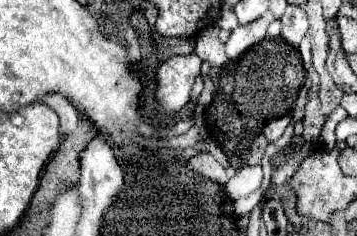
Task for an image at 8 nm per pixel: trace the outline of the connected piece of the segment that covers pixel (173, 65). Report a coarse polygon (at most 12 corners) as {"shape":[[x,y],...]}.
{"shape":[[197,53],[175,55],[157,69],[157,93],[165,113],[189,101],[199,77]]}

